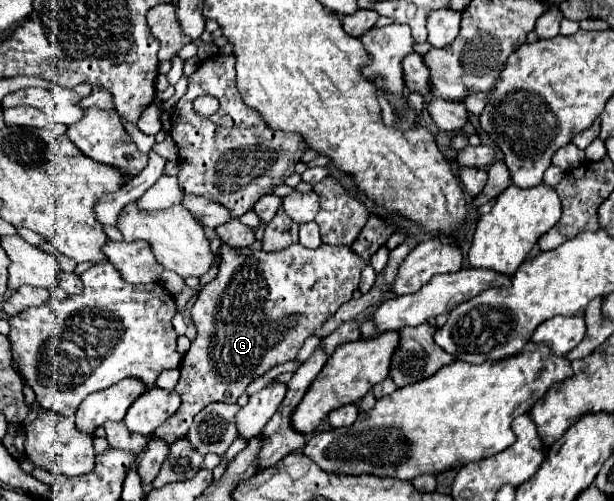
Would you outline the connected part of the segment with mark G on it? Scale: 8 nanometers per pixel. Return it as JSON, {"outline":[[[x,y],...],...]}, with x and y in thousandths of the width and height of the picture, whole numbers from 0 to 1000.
{"outline":[[[360,489],[360,529],[353,553],[337,565],[311,617],[311,633],[321,657],[321,673],[311,681],[311,697],[295,721],[295,752],[285,780],[295,792],[292,820],[275,832],[259,856],[252,856],[256,876],[269,884],[285,884],[305,872],[314,832],[340,804],[386,804],[389,788],[399,784],[402,768],[419,752],[432,749],[448,729],[480,717],[487,689],[516,657],[536,629],[542,629],[559,605],[565,605],[585,569],[585,545],[594,521],[585,521],[568,493],[523,489],[516,497],[500,497],[490,489],[474,489],[458,505],[399,501]]]}

